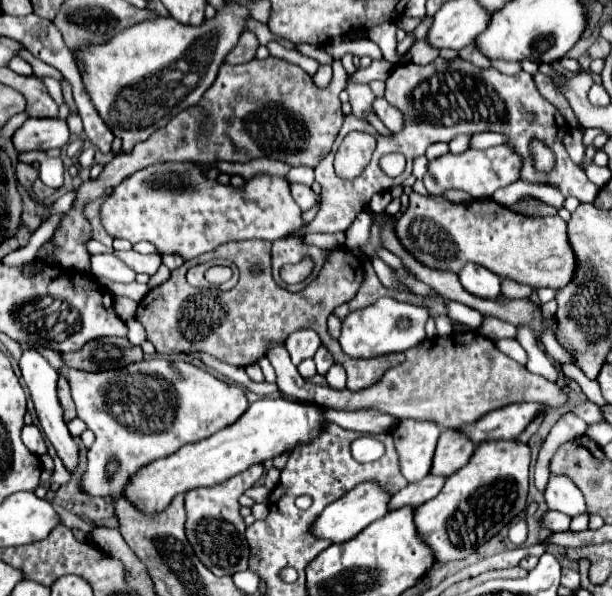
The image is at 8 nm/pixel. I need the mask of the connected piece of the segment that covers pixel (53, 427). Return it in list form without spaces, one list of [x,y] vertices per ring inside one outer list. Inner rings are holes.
[[[25,350],[21,360],[19,360],[19,366],[21,366],[21,376],[29,388],[29,394],[33,398],[33,404],[35,404],[35,410],[37,410],[37,418],[43,426],[43,432],[45,436],[51,440],[51,444],[55,446],[59,458],[63,460],[65,468],[69,472],[73,472],[77,468],[77,454],[79,454],[79,448],[73,440],[73,436],[69,434],[67,430],[67,424],[63,422],[63,410],[59,406],[59,400],[57,400],[57,378],[59,374],[55,372],[55,368],[47,362],[47,358],[43,358],[39,352],[35,350]]]

